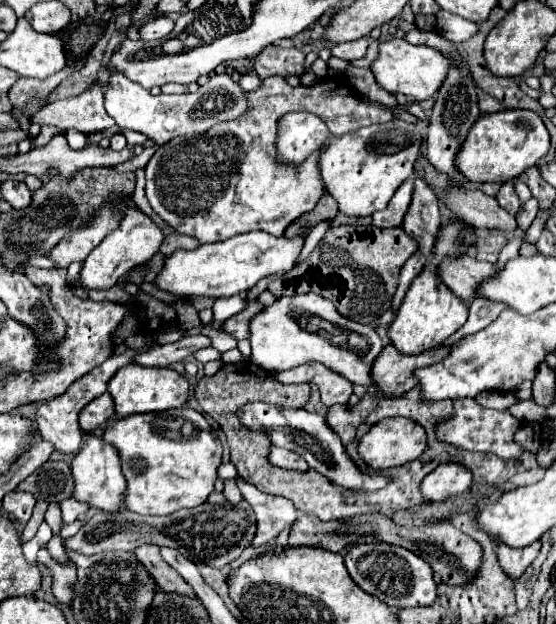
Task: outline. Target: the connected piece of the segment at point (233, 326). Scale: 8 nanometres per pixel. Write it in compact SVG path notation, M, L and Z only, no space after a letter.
M258 300L248 302L246 310L242 310L242 312L236 314L236 316L232 316L230 320L226 320L226 322L220 326L220 330L226 332L226 334L230 334L230 336L234 336L236 340L242 340L242 338L248 336L248 322L250 322L250 316L252 316L254 312L260 312L260 310L262 310L262 306L258 304Z

